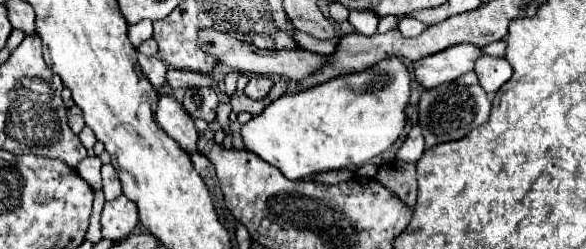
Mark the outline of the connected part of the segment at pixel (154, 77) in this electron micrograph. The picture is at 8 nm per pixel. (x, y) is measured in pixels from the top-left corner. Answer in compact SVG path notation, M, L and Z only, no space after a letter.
M139 54L139 66L141 66L143 74L149 78L149 82L153 84L155 90L163 90L165 88L167 66L159 56L143 56L143 54Z

